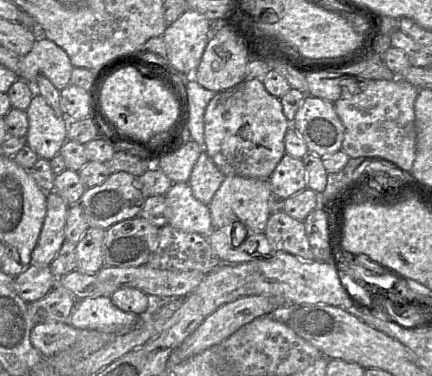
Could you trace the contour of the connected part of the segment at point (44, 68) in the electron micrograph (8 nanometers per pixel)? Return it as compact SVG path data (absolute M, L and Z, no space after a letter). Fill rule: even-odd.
M39 35L31 51L20 60L18 77L30 84L34 84L38 75L44 75L52 84L61 91L71 84L71 74L74 66L72 65L67 53L45 36Z

